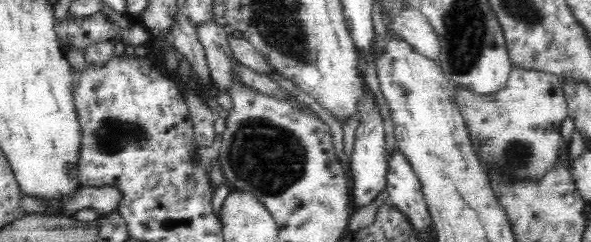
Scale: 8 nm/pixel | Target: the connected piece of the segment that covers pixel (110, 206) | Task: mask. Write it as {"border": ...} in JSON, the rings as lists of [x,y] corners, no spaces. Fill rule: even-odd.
{"border":[[[81,186],[72,194],[72,197],[64,200],[62,210],[71,217],[77,213],[77,210],[93,206],[97,212],[104,215],[118,210],[120,197],[120,190],[112,186],[99,188]]]}

